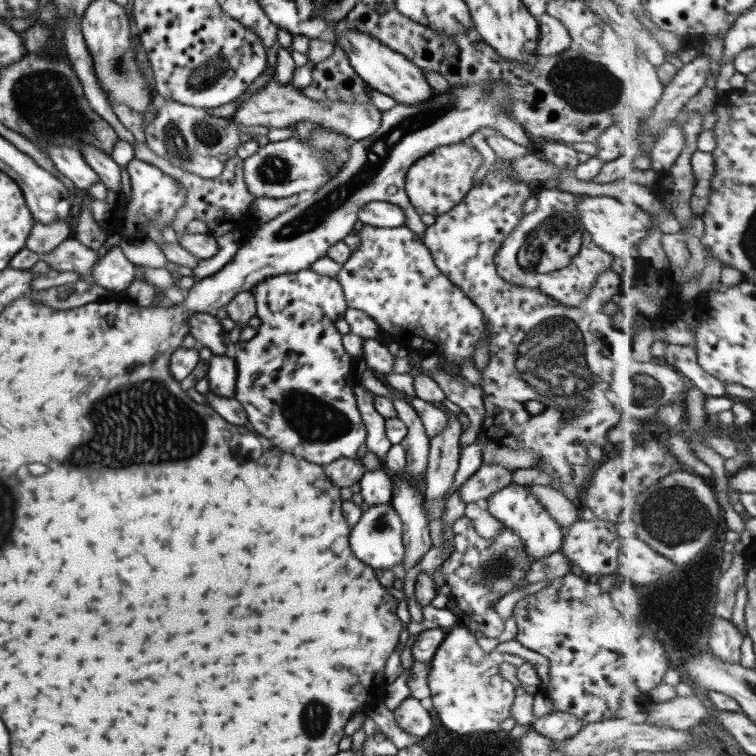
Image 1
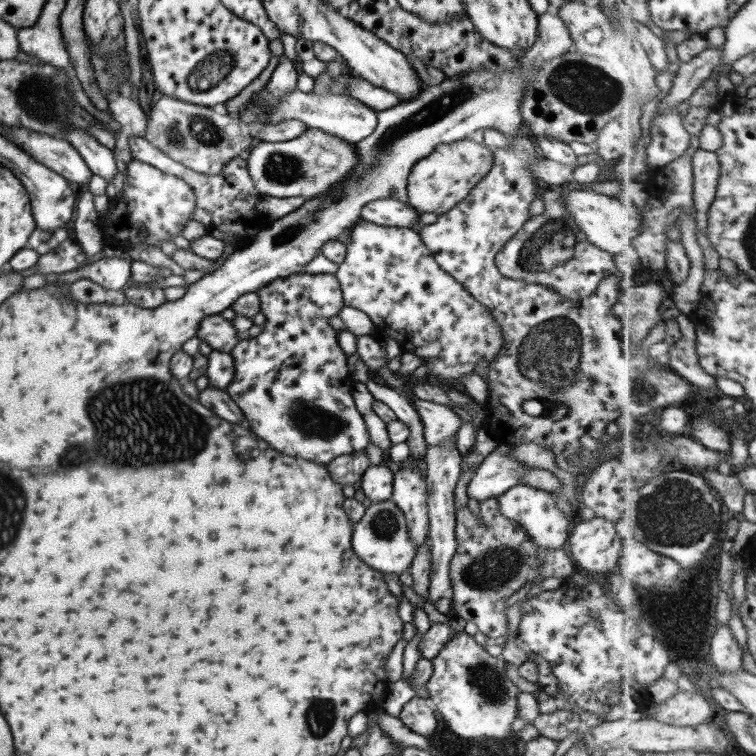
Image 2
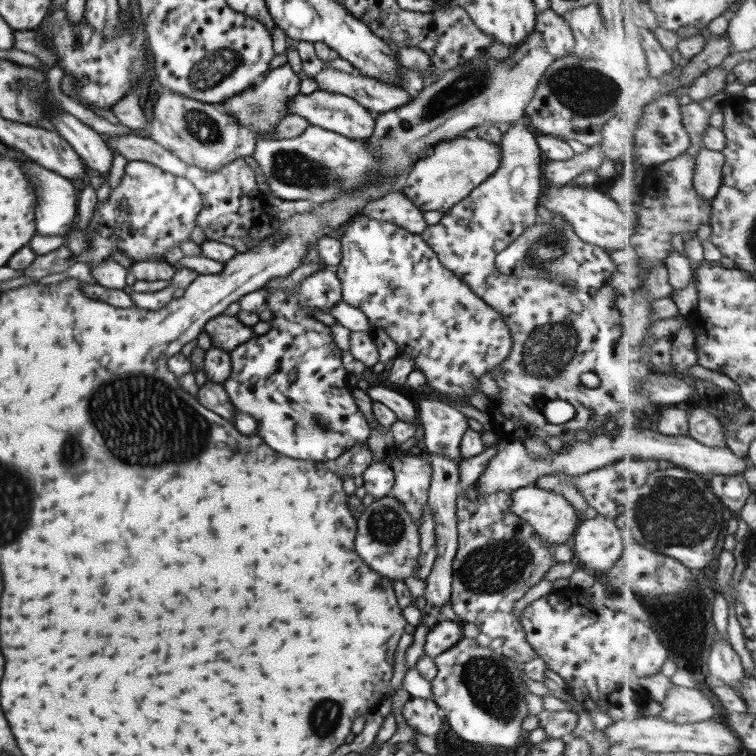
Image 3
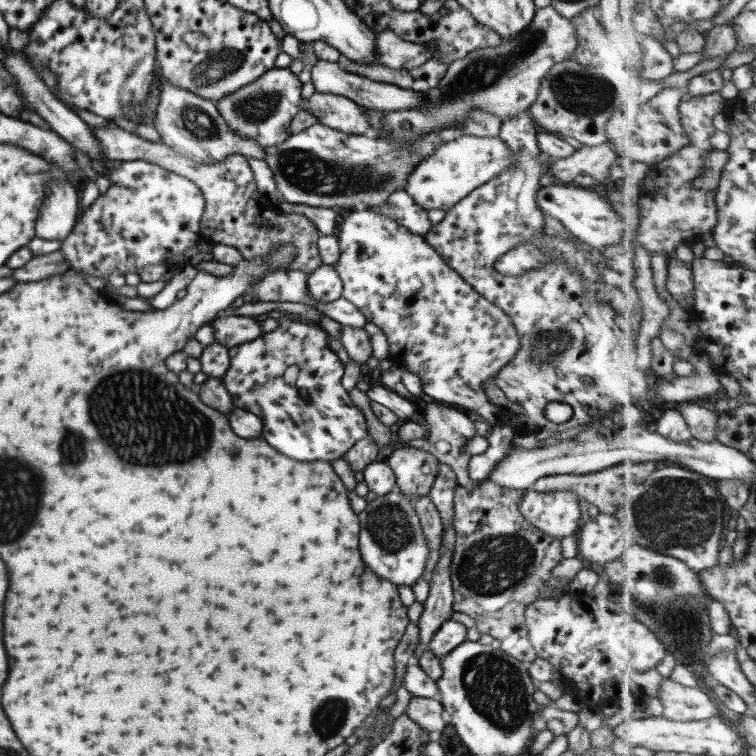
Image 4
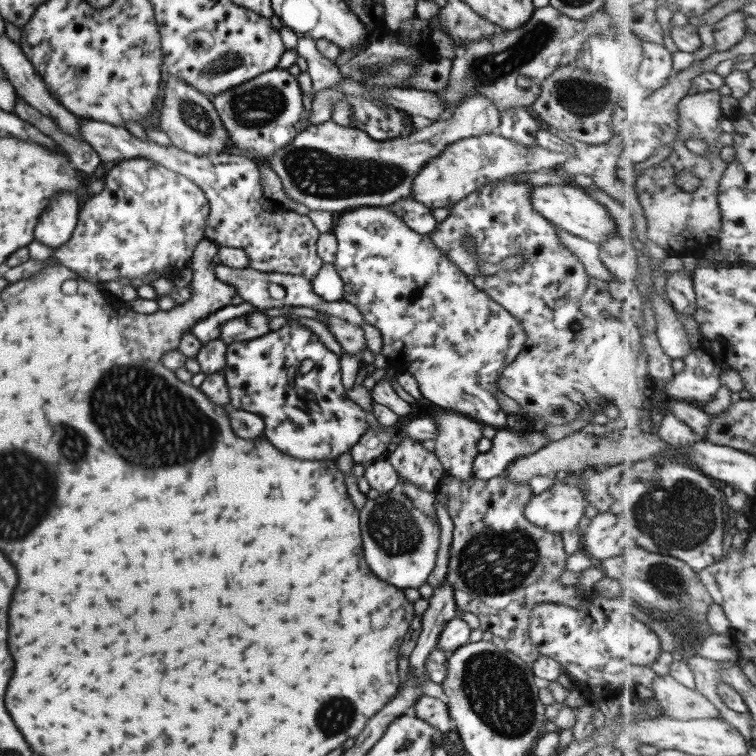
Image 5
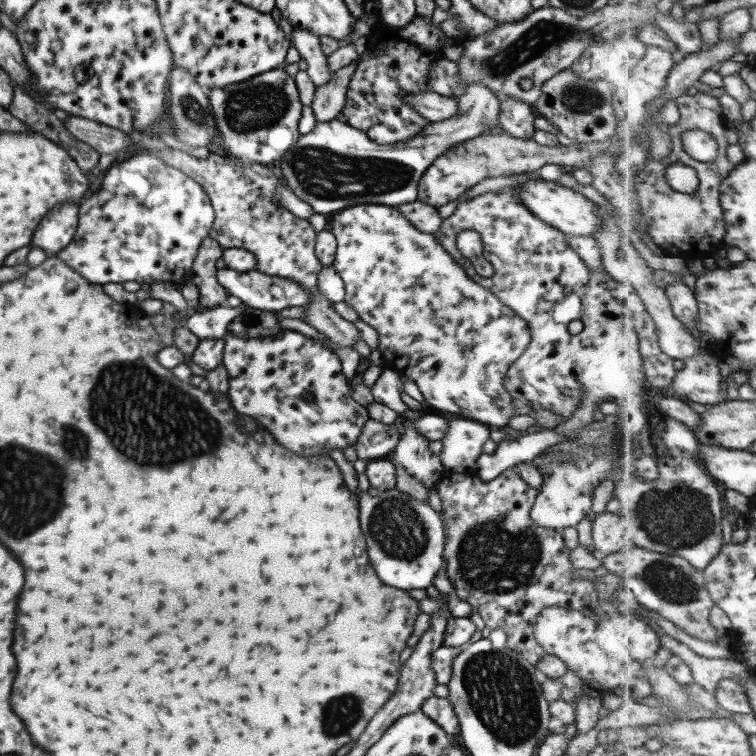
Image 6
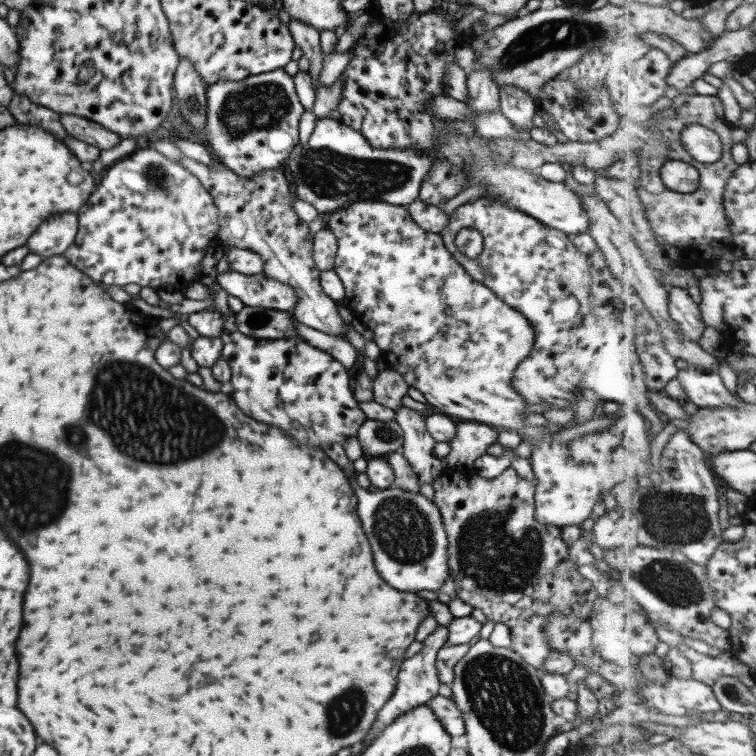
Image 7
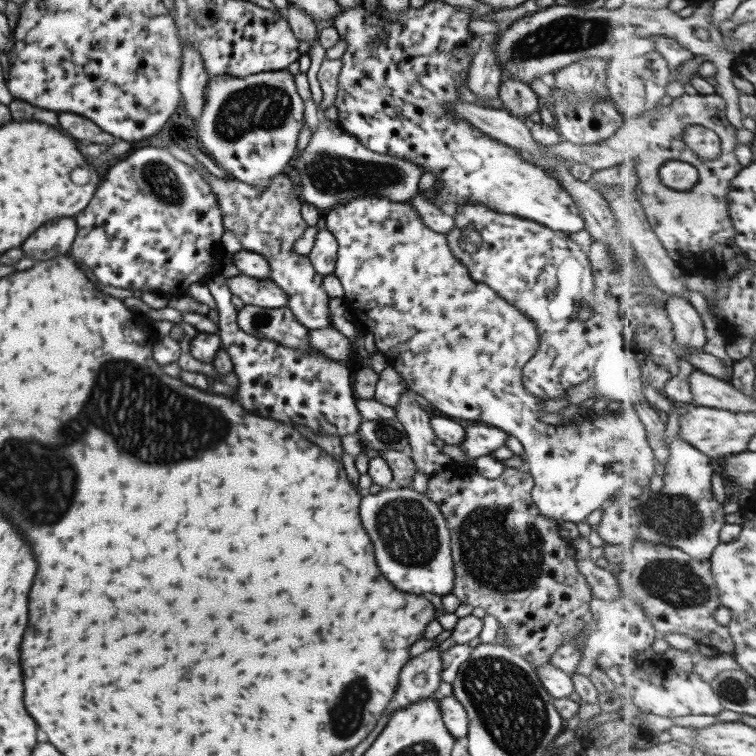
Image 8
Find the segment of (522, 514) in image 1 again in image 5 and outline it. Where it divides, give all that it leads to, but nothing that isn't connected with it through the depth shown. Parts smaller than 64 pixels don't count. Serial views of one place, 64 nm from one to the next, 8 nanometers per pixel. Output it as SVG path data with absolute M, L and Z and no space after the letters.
M600 465L598 468L582 469L582 471L560 471L554 476L556 481L552 487L540 494L534 494L530 498L530 502L524 510L524 517L534 525L553 533L562 534L577 529L580 520L585 516L584 510L589 505L586 489L582 487L582 484L588 478L592 478L596 472L603 471L605 468L604 465Z

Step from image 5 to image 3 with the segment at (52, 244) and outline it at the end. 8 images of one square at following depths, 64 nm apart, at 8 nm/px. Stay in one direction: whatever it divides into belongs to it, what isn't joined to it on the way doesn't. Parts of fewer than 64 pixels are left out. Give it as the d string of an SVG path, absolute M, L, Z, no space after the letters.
M38 164L28 166L28 172L36 176L36 232L42 236L67 236L78 214L79 197L74 184L70 179Z

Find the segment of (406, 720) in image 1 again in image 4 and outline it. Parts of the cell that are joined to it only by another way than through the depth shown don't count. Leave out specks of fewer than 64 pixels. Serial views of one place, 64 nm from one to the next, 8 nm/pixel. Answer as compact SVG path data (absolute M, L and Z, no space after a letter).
M413 696L405 713L413 722L435 736L438 736L450 724L440 700L435 698Z

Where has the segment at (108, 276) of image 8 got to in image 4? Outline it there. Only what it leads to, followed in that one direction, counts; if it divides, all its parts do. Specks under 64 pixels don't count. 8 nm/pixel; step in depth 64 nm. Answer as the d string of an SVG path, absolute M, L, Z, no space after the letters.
M144 159L122 161L119 168L108 176L110 188L99 195L82 216L69 236L61 243L59 252L68 270L84 273L94 278L108 279L111 273L139 274L146 266L165 266L173 273L182 271L187 261L174 262L174 256L182 256L188 248L197 245L201 238L200 223L206 208L200 187L194 181L164 169Z

